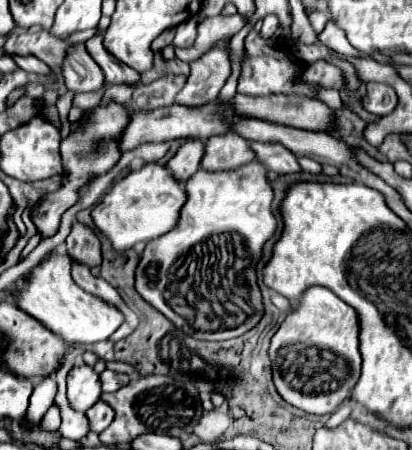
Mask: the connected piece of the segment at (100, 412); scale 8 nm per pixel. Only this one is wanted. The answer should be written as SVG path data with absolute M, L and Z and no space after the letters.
M97 401L91 409L85 411L85 415L91 421L91 431L93 433L101 433L103 429L107 429L109 423L113 421L113 417L115 417L113 409L107 403L103 403L103 401Z

